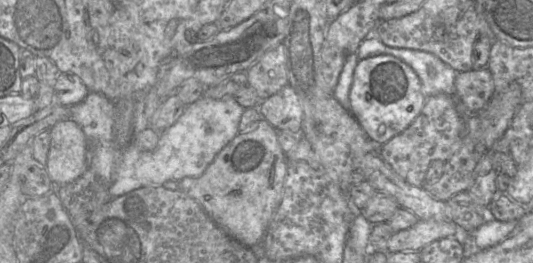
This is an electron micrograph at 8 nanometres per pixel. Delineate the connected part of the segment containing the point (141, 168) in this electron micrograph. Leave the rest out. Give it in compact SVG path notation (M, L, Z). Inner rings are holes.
M90 92L82 102L68 107L66 119L73 120L83 130L88 140L88 168L107 184L110 196L115 198L142 187L159 187L170 180L180 181L185 177L202 175L216 155L239 133L239 121L244 110L233 96L221 99L202 96L186 106L183 114L171 127L159 133L158 144L151 152L139 150L133 142L125 147L118 147L113 136L116 108L102 94Z

